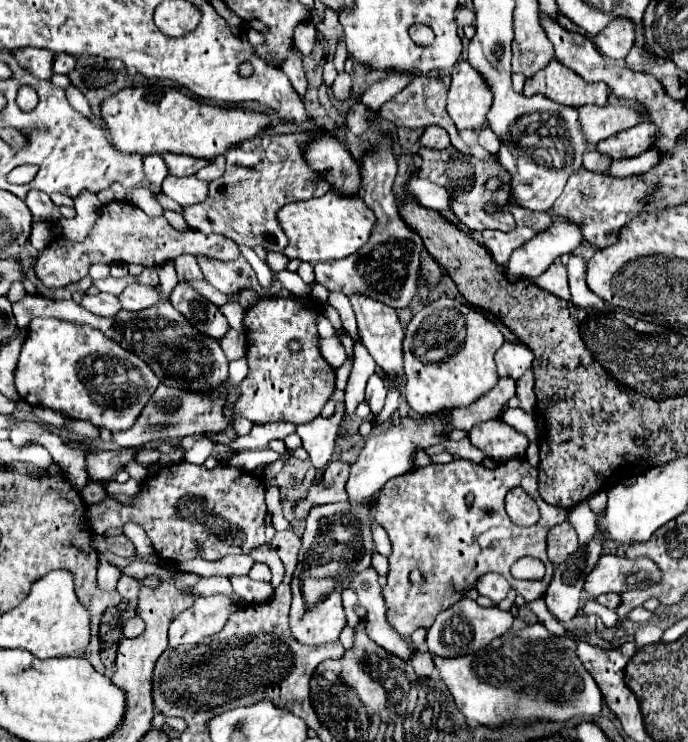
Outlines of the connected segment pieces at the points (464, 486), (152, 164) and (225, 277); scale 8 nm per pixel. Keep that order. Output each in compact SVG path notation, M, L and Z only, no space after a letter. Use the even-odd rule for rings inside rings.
M524 458L518 460L508 460L506 464L498 464L494 470L486 470L480 464L474 464L470 460L452 460L450 464L428 464L424 468L416 468L412 472L406 472L406 476L396 476L394 480L387 482L380 494L378 494L378 502L376 502L376 510L374 510L374 520L388 532L390 542L392 542L392 554L390 554L390 572L388 572L388 584L384 586L384 600L388 606L388 622L402 634L402 636L410 636L416 628L430 628L430 624L434 622L436 614L442 608L448 608L450 604L458 602L462 596L460 592L470 588L482 574L486 572L498 572L502 574L510 586L516 588L516 592L520 596L524 596L524 600L532 602L544 596L552 574L554 574L554 566L548 562L546 558L546 534L552 526L562 524L568 520L568 510L558 508L558 506L550 506L546 504L540 496L538 496L538 472L534 466L530 466ZM520 486L522 490L528 490L530 498L534 498L534 502L540 508L540 520L538 524L530 526L530 528L518 528L510 522L510 518L506 516L504 510L504 496L510 488ZM466 494L474 494L474 504L468 508L464 498ZM494 530L506 530L508 538L492 538ZM524 556L532 556L544 562L546 566L546 576L540 580L516 580L510 574L510 566ZM418 568L422 572L422 576L426 578L426 586L410 586L408 584L408 574Z
M144 156L144 172L146 172L146 180L154 186L160 188L162 180L168 176L168 168L162 160L162 156Z
M242 254L236 260L228 262L208 260L204 256L196 258L204 272L204 278L216 290L220 290L224 294L236 294L240 290L254 290L260 296L268 296L262 290L262 286L258 284L254 270Z

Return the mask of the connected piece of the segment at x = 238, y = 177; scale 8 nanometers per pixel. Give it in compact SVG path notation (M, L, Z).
M302 132L264 134L244 142L242 146L230 148L230 152L224 154L228 158L226 172L222 178L210 182L206 200L184 208L188 226L202 234L222 234L236 244L260 244L282 252L288 240L278 224L276 212L288 202L320 198L332 190L326 180L310 172L306 156L302 156L302 140L314 140L314 136L302 136Z

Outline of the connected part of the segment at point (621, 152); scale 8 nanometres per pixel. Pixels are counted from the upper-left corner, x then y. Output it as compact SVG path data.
M642 122L634 128L618 132L602 142L598 142L598 152L618 160L618 158L634 158L654 146L654 138L658 136L652 122Z

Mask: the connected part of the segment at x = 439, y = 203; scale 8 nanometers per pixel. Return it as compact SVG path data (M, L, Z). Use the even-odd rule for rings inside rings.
M422 178L410 180L406 184L406 194L414 196L426 208L440 210L440 212L442 210L452 210L452 202L454 202L452 194L446 188L430 182L430 180L422 180Z

